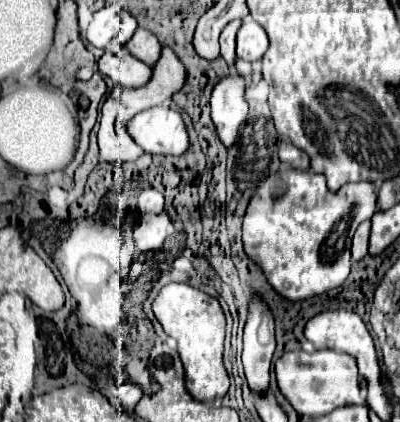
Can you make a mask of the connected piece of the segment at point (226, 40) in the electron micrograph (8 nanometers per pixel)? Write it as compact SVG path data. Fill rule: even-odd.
M235 20L235 22L227 24L221 32L221 56L229 64L231 72L235 72L235 58L237 58L237 54L235 54L235 34L237 34L239 26L241 26L241 20Z

